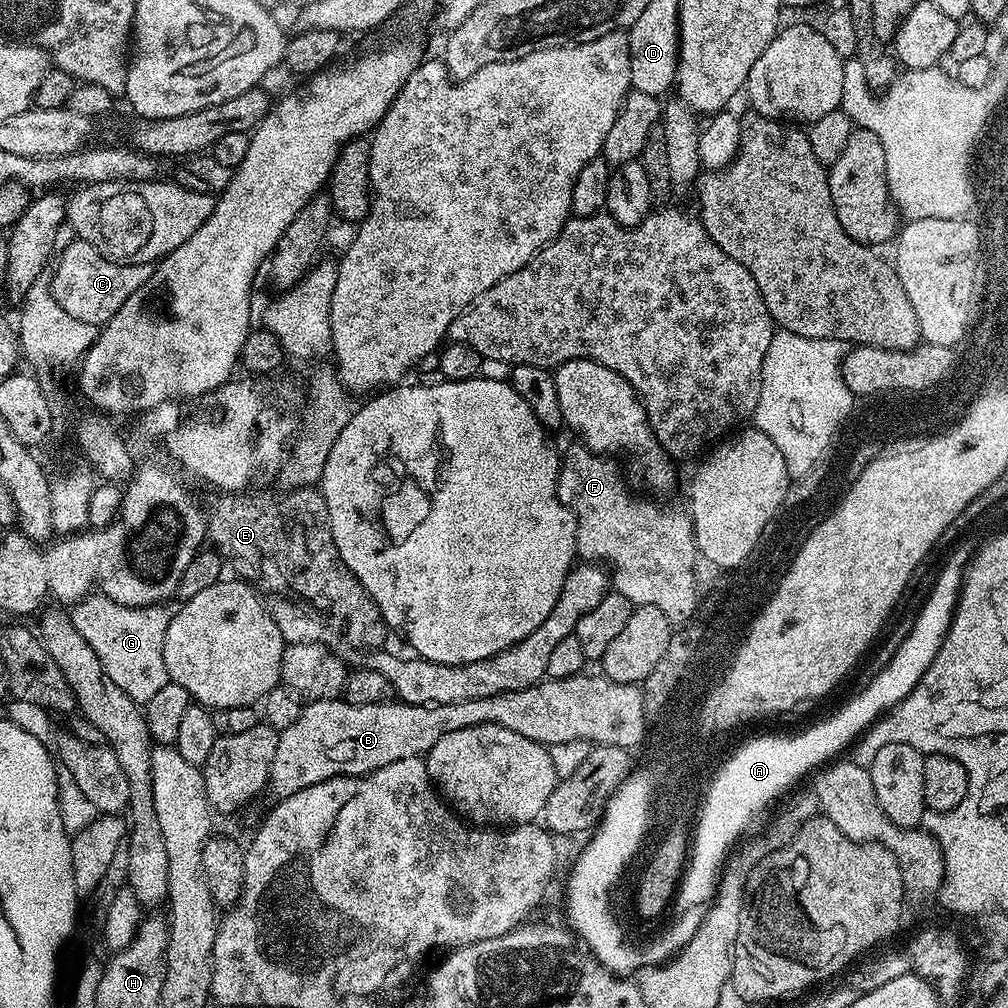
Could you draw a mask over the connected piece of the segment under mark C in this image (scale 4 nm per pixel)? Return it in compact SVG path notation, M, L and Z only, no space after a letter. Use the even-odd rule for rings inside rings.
M72 238L63 248L64 245L59 249L51 269L50 291L54 302L58 302L66 314L78 318L78 322L104 325L111 316L118 314L122 302L126 302L138 286L145 284L152 273L152 264L120 264L116 260L107 260L94 246L90 246L90 242L79 238Z

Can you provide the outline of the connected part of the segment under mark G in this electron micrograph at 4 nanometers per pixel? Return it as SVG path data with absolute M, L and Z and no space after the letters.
M92 592L71 607L69 616L74 628L90 643L106 674L132 700L144 704L169 683L162 648L174 612L175 609L165 603L152 604L150 607L128 607L106 595Z

